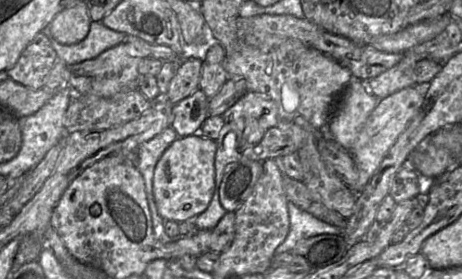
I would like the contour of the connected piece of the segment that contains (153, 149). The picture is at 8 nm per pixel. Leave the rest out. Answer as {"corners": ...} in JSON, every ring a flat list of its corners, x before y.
{"corners":[[167,127,138,147,137,169,144,179,147,196,149,193,153,196,153,176,157,162,165,150,178,138,176,132,171,127]]}

